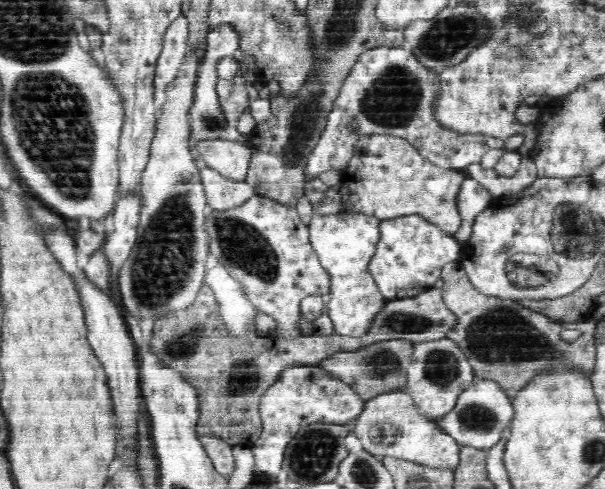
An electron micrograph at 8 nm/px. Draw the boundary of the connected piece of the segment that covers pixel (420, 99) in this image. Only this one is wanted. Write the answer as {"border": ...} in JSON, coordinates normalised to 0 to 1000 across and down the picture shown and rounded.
{"border":[[[671,92],[633,94],[600,108],[565,168],[542,233],[537,266],[504,331],[504,399],[488,419],[498,450],[509,456],[521,434],[519,417],[506,393],[527,376],[526,362],[532,352],[550,344],[562,348],[577,331],[583,292],[597,274],[621,270],[668,282],[696,319],[739,348],[767,350],[777,335],[795,331],[810,303],[803,292],[803,274],[759,270],[729,254],[721,239],[729,190],[727,153],[693,127]]]}

